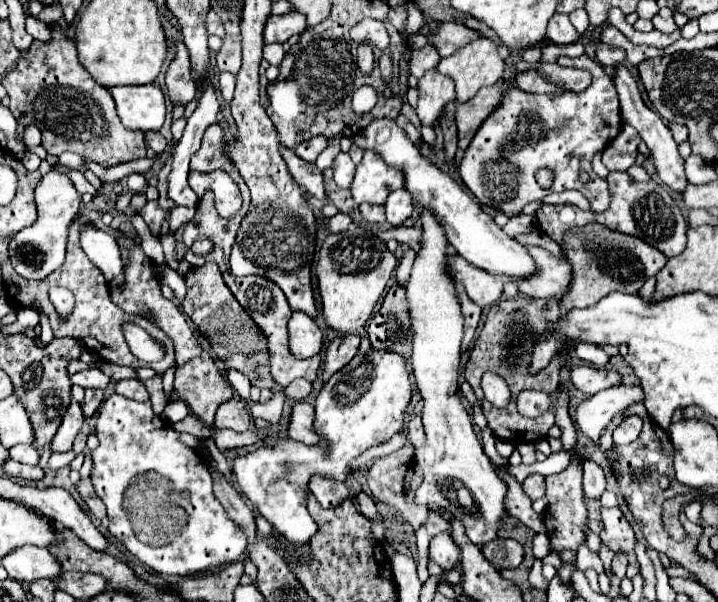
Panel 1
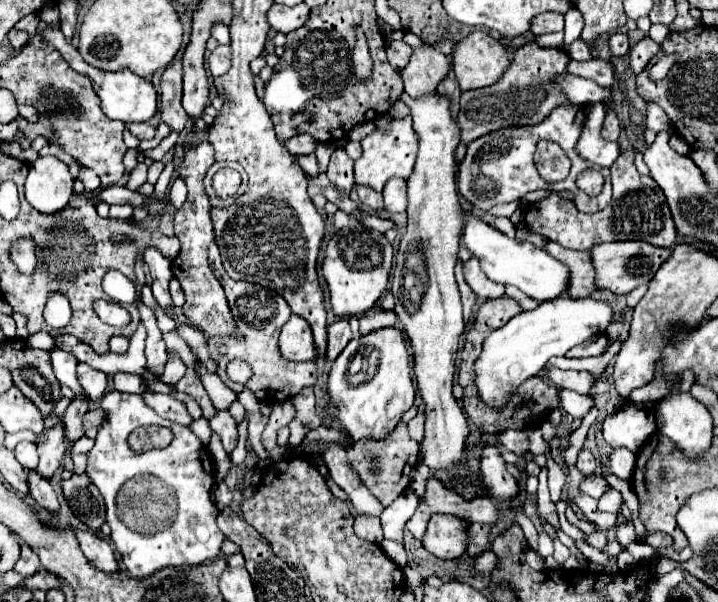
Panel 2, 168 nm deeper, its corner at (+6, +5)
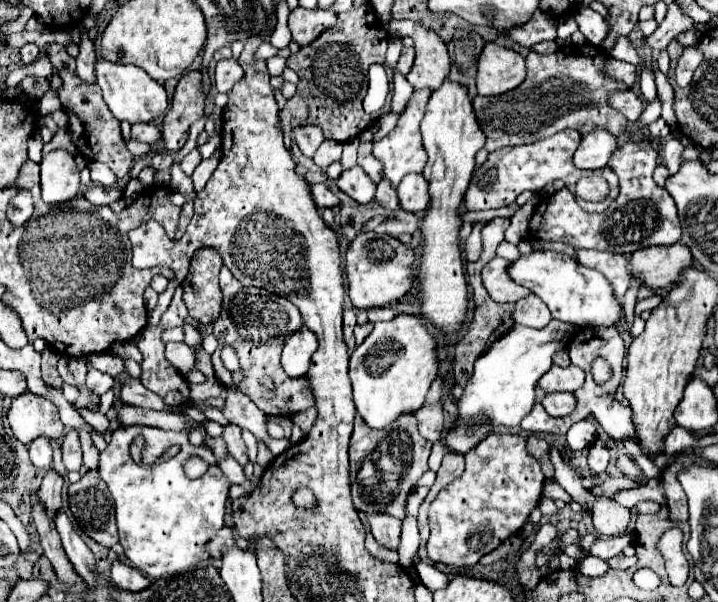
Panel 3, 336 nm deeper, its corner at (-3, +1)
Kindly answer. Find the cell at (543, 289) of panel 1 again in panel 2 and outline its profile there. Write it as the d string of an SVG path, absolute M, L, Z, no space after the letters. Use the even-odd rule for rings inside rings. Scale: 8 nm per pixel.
M547 243L545 251L551 257L557 257L557 261L561 261L563 265L567 265L569 269L569 291L567 295L577 299L577 297L587 297L591 291L595 291L595 271L593 271L593 263L591 263L591 255L589 251L571 251L561 247L559 243Z

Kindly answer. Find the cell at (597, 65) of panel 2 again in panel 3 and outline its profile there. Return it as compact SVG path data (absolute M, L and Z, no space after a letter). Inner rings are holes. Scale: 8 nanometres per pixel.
M610 57L610 61L608 61L606 65L608 65L606 73L608 73L610 77L614 77L614 79L618 79L618 81L624 81L628 87L634 85L634 81L636 81L636 67L634 67L632 63L618 61L618 59Z

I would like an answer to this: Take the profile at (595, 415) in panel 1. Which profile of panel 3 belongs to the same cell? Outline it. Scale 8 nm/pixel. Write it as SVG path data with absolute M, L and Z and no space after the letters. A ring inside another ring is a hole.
M546 393L542 399L542 405L548 411L548 415L564 417L574 411L576 399L572 393Z

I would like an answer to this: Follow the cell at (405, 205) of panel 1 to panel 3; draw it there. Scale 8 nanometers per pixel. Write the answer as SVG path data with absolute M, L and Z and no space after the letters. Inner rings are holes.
M410 173L402 179L402 183L396 187L400 207L412 213L422 213L426 211L426 205L430 205L430 195L428 195L428 185L422 173Z

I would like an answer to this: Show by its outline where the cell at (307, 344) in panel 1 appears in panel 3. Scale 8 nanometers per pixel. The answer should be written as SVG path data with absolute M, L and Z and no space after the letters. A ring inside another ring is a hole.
M306 327L298 329L284 345L282 351L282 369L288 377L304 377L310 365L310 357L314 349L318 347L318 341L314 333L310 333Z

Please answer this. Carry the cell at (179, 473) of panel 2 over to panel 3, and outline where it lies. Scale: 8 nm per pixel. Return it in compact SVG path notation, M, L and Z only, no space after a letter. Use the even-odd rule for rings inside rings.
M116 427L112 441L100 453L98 471L114 497L116 523L120 533L120 545L128 561L140 569L146 577L160 579L164 575L178 575L184 569L208 559L206 543L224 527L224 507L228 499L230 483L218 469L214 453L208 447L192 447L188 437L182 441L182 449L170 461L140 467L130 457L130 443L140 435L144 427ZM190 457L200 457L208 463L208 473L198 479L184 475L184 463Z

